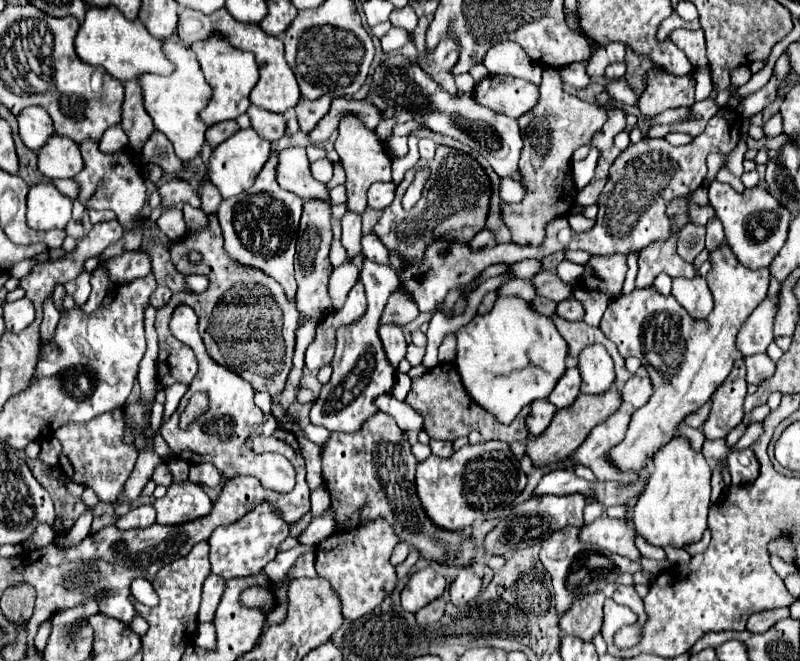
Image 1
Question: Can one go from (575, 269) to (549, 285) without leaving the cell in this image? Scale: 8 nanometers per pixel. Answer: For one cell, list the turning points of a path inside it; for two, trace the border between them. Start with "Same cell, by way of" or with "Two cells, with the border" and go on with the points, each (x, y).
Two cells, with the border (556, 271), (558, 279), (561, 279), (562, 283), (574, 287)

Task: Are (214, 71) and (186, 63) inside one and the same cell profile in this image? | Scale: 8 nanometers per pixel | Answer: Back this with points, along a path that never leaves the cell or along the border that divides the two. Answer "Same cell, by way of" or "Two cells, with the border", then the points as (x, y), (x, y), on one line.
Two cells, with the border (190, 48), (197, 57), (202, 75), (204, 75), (207, 84), (210, 84), (213, 89), (212, 100), (200, 113), (203, 122), (208, 125)

